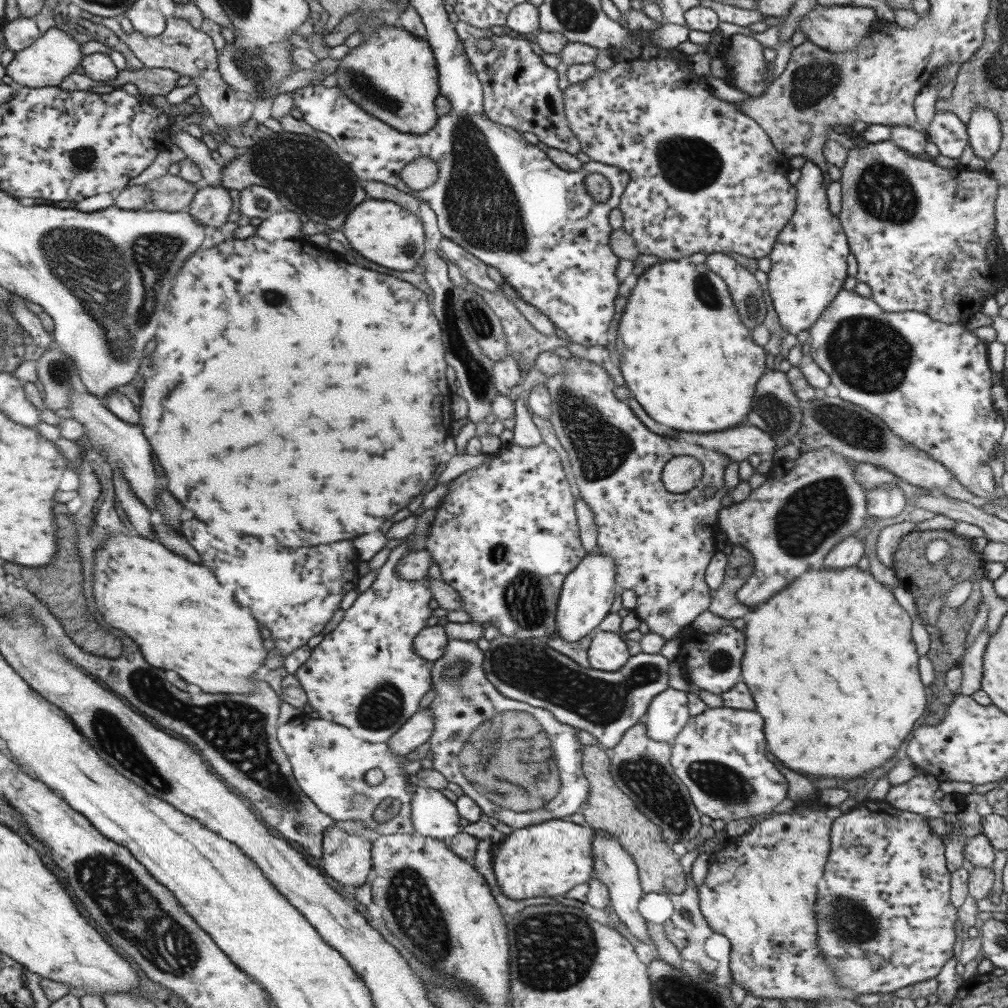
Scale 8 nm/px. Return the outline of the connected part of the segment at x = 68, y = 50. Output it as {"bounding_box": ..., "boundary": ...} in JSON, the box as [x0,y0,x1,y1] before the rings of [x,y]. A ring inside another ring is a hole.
{"bounding_box":[5,27,83,87],"boundary":[[[51,27],[40,34],[36,42],[30,44],[28,48],[15,53],[13,60],[5,68],[5,74],[12,78],[15,87],[60,87],[66,76],[74,74],[83,57],[80,43],[77,43],[68,32]]]}

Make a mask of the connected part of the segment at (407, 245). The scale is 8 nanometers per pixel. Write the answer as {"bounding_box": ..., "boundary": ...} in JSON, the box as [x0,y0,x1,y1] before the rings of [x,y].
{"bounding_box":[342,200,425,270],"boundary":[[[366,200],[358,204],[348,214],[342,232],[356,252],[392,270],[414,270],[424,254],[425,234],[420,216],[410,214],[410,211],[389,200]]]}

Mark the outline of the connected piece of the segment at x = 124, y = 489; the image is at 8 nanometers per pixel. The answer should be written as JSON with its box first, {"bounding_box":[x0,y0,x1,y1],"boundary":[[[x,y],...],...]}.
{"bounding_box":[113,470,158,540],"boundary":[[[114,470],[113,484],[115,494],[118,497],[117,500],[134,528],[136,528],[137,534],[150,540],[158,540],[151,524],[155,513],[134,494],[130,485],[128,485],[128,481],[120,471]]]}

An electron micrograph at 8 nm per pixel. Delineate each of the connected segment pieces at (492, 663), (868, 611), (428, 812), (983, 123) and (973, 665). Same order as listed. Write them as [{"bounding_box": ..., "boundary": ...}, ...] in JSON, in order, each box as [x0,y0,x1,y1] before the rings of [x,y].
[{"bounding_box":[483,634,670,750],"boundary":[[[501,634],[489,643],[483,668],[502,696],[548,710],[558,722],[590,732],[609,750],[631,726],[643,721],[652,699],[670,684],[670,661],[661,653],[634,654],[620,671],[606,672],[580,666],[550,648],[547,639],[540,642],[539,638],[519,639]]]},{"bounding_box":[740,566,928,780],"boundary":[[[822,566],[820,569],[810,570],[804,576],[800,576],[794,584],[784,588],[782,592],[776,592],[772,600],[768,600],[766,604],[760,604],[749,610],[743,619],[746,625],[743,631],[746,646],[740,662],[743,682],[748,685],[755,702],[755,710],[764,718],[764,734],[766,734],[768,750],[790,770],[799,772],[799,775],[806,774],[808,778],[816,778],[816,780],[862,778],[864,774],[886,764],[898,752],[902,742],[906,742],[910,737],[916,728],[918,718],[924,714],[928,706],[928,696],[924,691],[925,684],[922,683],[918,668],[919,655],[910,634],[912,618],[906,609],[895,601],[892,588],[876,581],[870,572],[863,572],[857,566],[840,570]]]},{"bounding_box":[410,786,462,841],"boundary":[[[418,786],[410,802],[415,834],[445,841],[462,832],[461,816],[451,802],[434,788]]]},{"bounding_box":[966,106,1003,163],"boundary":[[[976,106],[966,123],[970,146],[986,163],[999,151],[1003,135],[1001,128],[996,112],[988,106]]]},{"bounding_box":[957,628,988,695],"boundary":[[[985,628],[966,648],[959,662],[963,675],[961,687],[957,691],[959,694],[971,695],[981,689],[982,656],[984,656],[988,642],[988,630]]]}]

